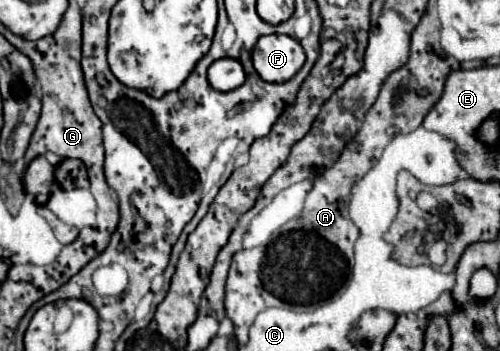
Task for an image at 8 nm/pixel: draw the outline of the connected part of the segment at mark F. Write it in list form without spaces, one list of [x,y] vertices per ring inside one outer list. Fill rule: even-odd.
[[[264,35],[252,53],[254,69],[268,83],[292,79],[304,65],[304,59],[302,45],[288,35]]]

